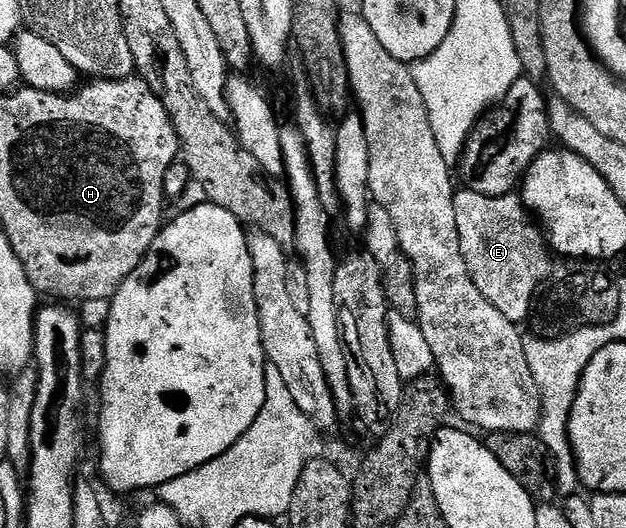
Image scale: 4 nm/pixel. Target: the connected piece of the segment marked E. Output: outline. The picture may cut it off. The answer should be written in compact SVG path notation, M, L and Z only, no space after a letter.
M460 190L452 197L454 218L458 228L462 266L482 298L512 324L527 321L536 294L536 248L545 247L546 237L534 223L519 195L483 196Z

